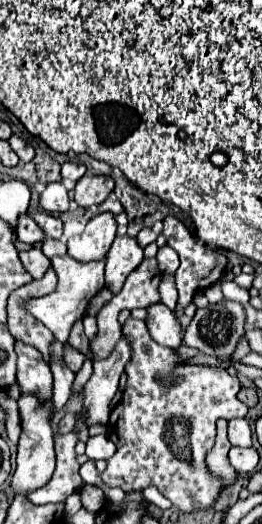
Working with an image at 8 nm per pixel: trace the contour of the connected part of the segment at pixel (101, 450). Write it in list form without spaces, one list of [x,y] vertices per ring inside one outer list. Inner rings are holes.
[[[91,437],[87,441],[87,457],[93,459],[93,461],[97,461],[97,459],[105,459],[107,461],[109,457],[115,455],[115,451],[117,451],[117,447],[107,437]]]

